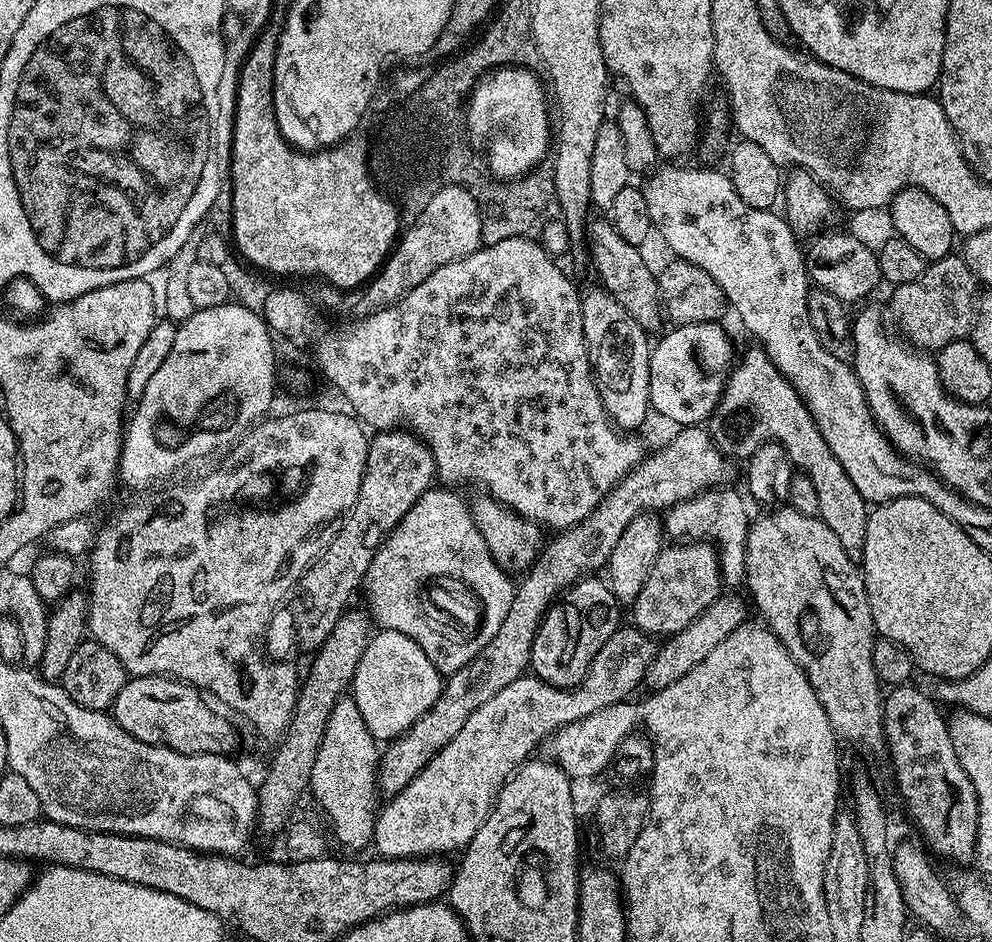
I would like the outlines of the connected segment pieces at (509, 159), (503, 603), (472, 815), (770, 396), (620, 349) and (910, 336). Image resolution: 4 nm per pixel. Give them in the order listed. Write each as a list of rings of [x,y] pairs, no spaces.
[[[528,68],[493,69],[475,85],[467,101],[467,129],[473,137],[478,136],[486,142],[490,171],[497,179],[516,180],[547,157],[550,110],[546,108],[546,96],[536,75]]]
[[[433,486],[422,494],[422,498],[418,498],[418,502],[414,502],[412,509],[401,518],[400,525],[386,538],[374,562],[370,562],[370,570],[364,576],[362,588],[363,591],[368,591],[367,607],[373,621],[381,629],[398,630],[398,634],[406,634],[410,638],[420,640],[424,636],[424,631],[421,624],[416,624],[416,584],[420,584],[420,580],[424,580],[425,577],[435,576],[437,573],[461,577],[465,587],[487,603],[487,625],[480,636],[479,645],[474,650],[477,653],[498,633],[498,628],[502,626],[503,619],[510,610],[512,599],[515,598],[516,588],[513,577],[500,568],[492,557],[486,546],[486,538],[482,538],[478,526],[474,524],[471,507],[466,500],[464,504],[463,498],[455,496],[452,492],[455,491],[444,486]]]
[[[525,674],[518,677],[518,679],[504,689],[499,690],[498,694],[495,694],[488,702],[482,704],[478,709],[474,710],[470,714],[470,718],[466,720],[466,724],[462,726],[462,730],[458,731],[453,740],[446,745],[413,780],[401,790],[400,793],[393,795],[388,805],[379,809],[376,818],[376,830],[372,835],[372,844],[374,848],[377,848],[381,857],[390,860],[410,860],[413,858],[423,858],[425,856],[438,856],[443,857],[444,852],[456,852],[468,847],[469,842],[474,838],[474,834],[478,834],[478,830],[482,826],[482,822],[486,822],[486,818],[492,813],[492,807],[496,805],[496,799],[500,797],[500,791],[504,788],[504,785],[508,783],[512,778],[512,773],[525,763],[533,755],[532,752],[539,746],[540,740],[547,741],[551,737],[554,731],[554,723],[552,724],[552,695],[554,695],[554,689],[551,684],[548,684],[544,680],[540,680],[534,674]]]
[[[763,350],[755,351],[746,353],[741,360],[739,357],[738,363],[728,373],[724,392],[710,417],[713,442],[726,457],[737,456],[744,462],[764,443],[776,441],[785,448],[801,473],[819,477],[820,455],[825,455],[826,449],[810,410],[791,382],[776,369],[772,359]]]
[[[596,286],[581,295],[582,330],[588,343],[592,376],[602,398],[602,406],[612,423],[621,430],[636,430],[650,417],[649,333],[603,287]]]
[[[949,254],[933,261],[914,282],[898,284],[891,289],[892,316],[897,324],[895,327],[903,333],[908,343],[921,350],[939,350],[950,342],[965,339],[976,322],[976,288],[976,276],[966,266],[961,255]]]

